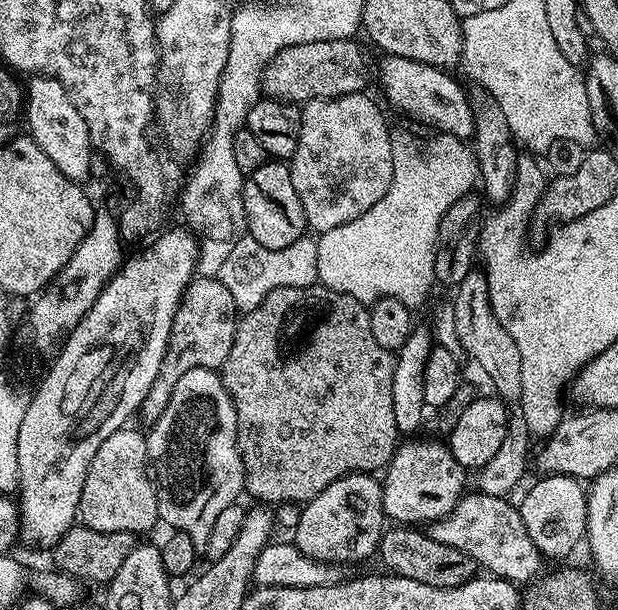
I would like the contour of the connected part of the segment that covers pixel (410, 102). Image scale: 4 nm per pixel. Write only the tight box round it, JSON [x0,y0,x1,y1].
[381,56,474,140]

